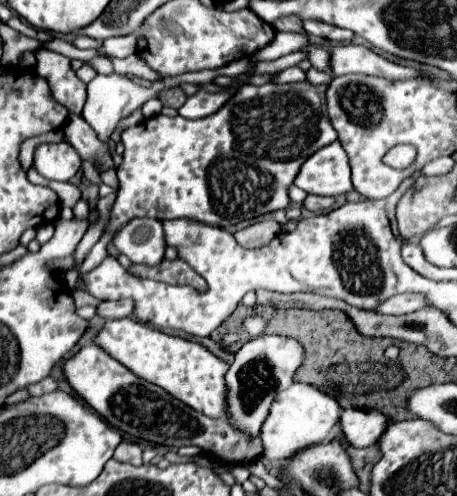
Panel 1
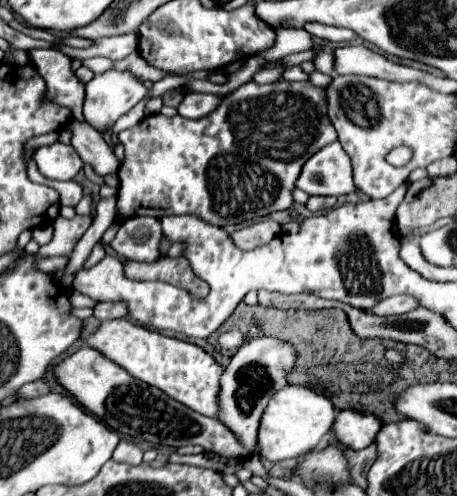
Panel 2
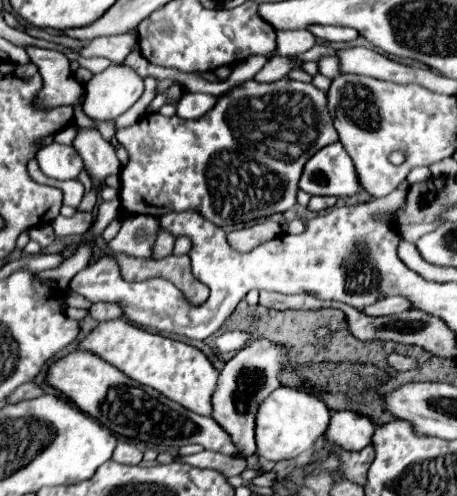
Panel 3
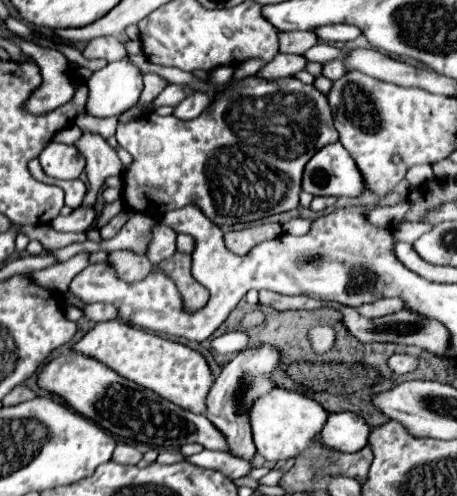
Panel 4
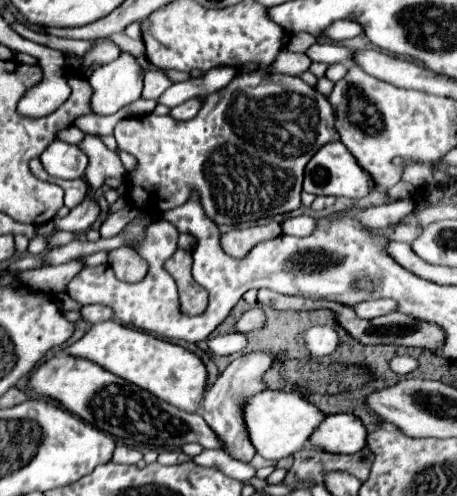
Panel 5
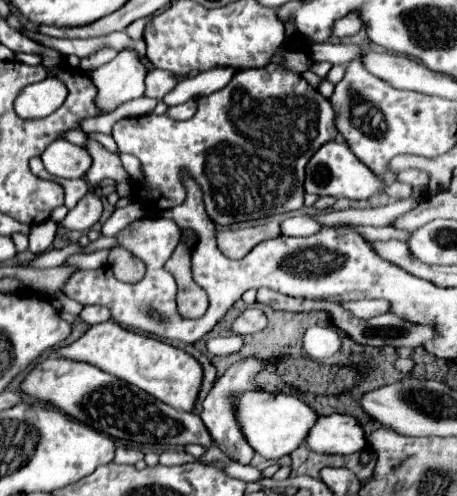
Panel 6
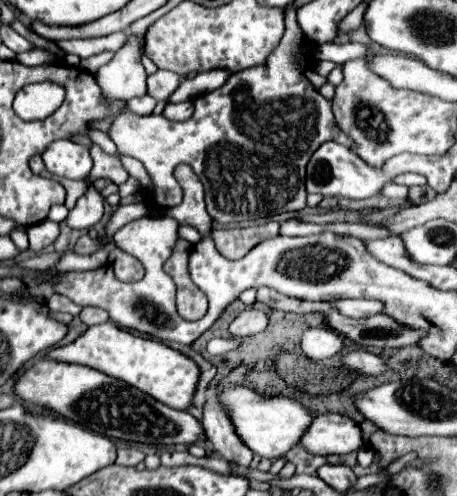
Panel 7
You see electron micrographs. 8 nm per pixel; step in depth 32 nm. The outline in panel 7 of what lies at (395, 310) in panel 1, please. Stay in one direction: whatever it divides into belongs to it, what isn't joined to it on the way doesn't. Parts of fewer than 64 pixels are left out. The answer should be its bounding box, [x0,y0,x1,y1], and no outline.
[332,300,384,318]

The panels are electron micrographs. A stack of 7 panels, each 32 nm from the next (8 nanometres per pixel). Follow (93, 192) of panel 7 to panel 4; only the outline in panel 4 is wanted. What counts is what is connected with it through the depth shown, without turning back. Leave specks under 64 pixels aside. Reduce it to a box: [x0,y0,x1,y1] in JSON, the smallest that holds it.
[52,208,96,232]

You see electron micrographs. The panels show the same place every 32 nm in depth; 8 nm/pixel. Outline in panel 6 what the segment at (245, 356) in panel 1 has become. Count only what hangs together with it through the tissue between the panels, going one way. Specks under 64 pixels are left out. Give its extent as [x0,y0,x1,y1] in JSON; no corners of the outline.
[202,356,268,464]

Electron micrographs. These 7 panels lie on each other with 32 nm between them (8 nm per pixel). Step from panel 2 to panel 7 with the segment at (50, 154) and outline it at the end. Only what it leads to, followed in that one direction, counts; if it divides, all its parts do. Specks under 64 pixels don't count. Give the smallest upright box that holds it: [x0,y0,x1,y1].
[42,140,92,180]

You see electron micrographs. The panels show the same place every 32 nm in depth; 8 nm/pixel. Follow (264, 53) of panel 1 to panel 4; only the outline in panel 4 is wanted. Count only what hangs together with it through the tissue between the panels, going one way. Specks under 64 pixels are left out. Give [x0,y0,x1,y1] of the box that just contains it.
[278,32,318,54]

